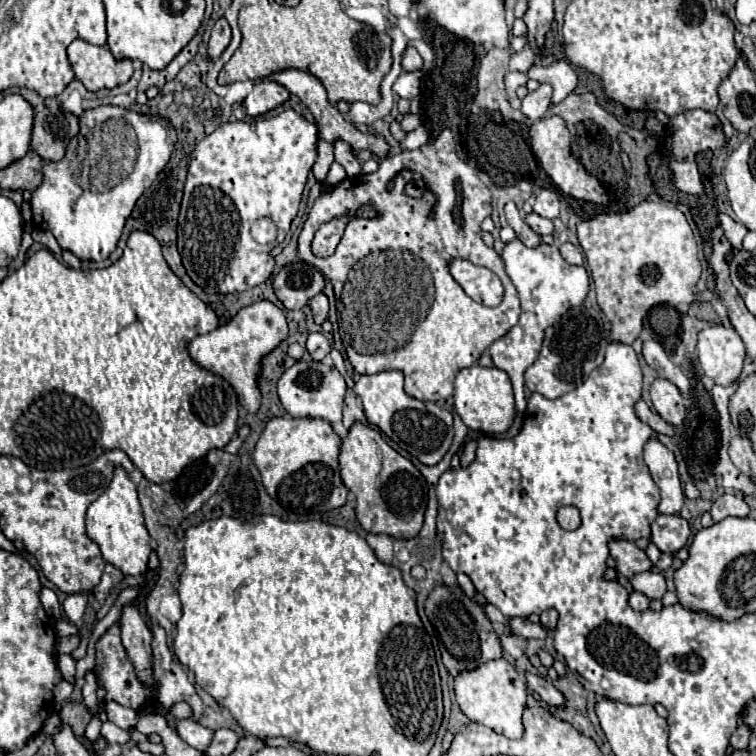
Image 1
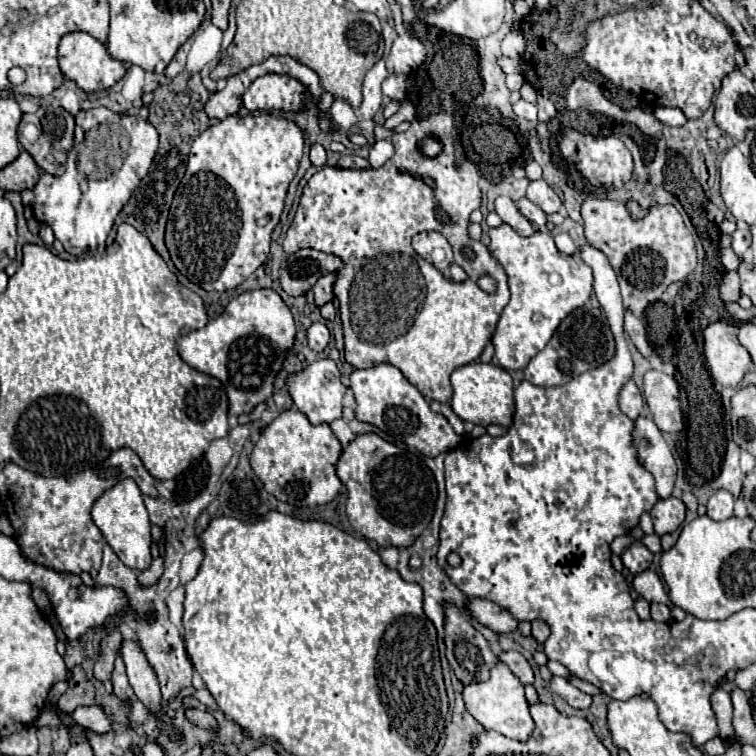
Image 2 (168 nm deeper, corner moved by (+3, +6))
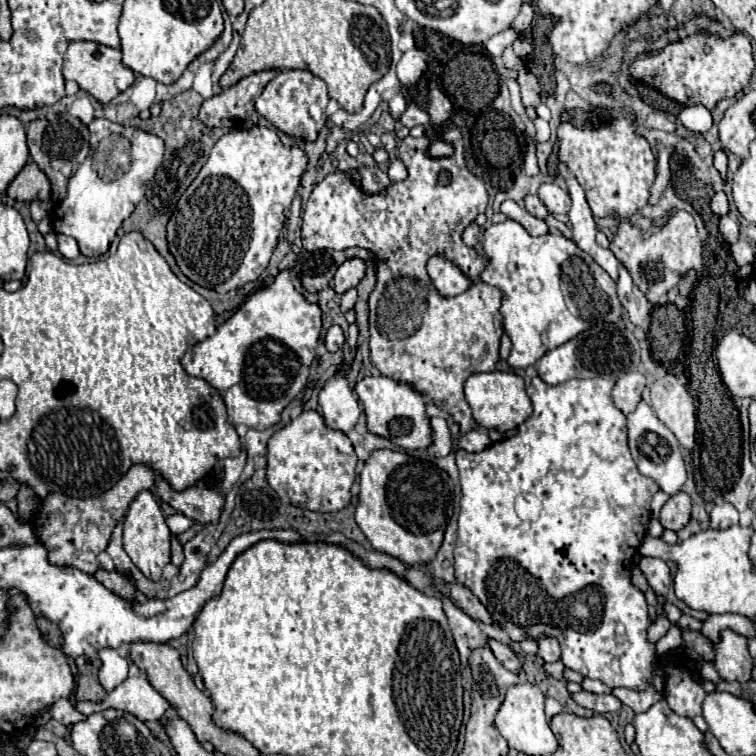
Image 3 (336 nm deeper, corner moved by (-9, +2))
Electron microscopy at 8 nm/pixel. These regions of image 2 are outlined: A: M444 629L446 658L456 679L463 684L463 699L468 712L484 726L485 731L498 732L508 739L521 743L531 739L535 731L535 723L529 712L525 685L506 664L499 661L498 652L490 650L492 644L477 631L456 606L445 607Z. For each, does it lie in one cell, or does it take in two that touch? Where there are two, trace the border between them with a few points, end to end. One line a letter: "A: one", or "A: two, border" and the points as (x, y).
A: two, border (499, 661), (490, 670), (488, 679), (484, 681), (475, 680), (463, 686)

